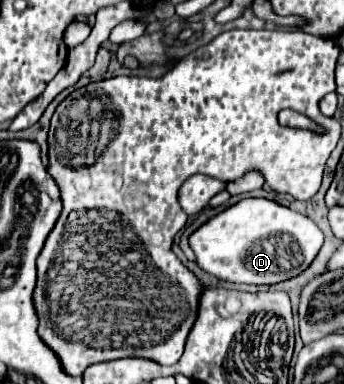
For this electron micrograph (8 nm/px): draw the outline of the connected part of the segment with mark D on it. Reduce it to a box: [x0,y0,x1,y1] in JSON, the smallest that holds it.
[189,199,323,285]

